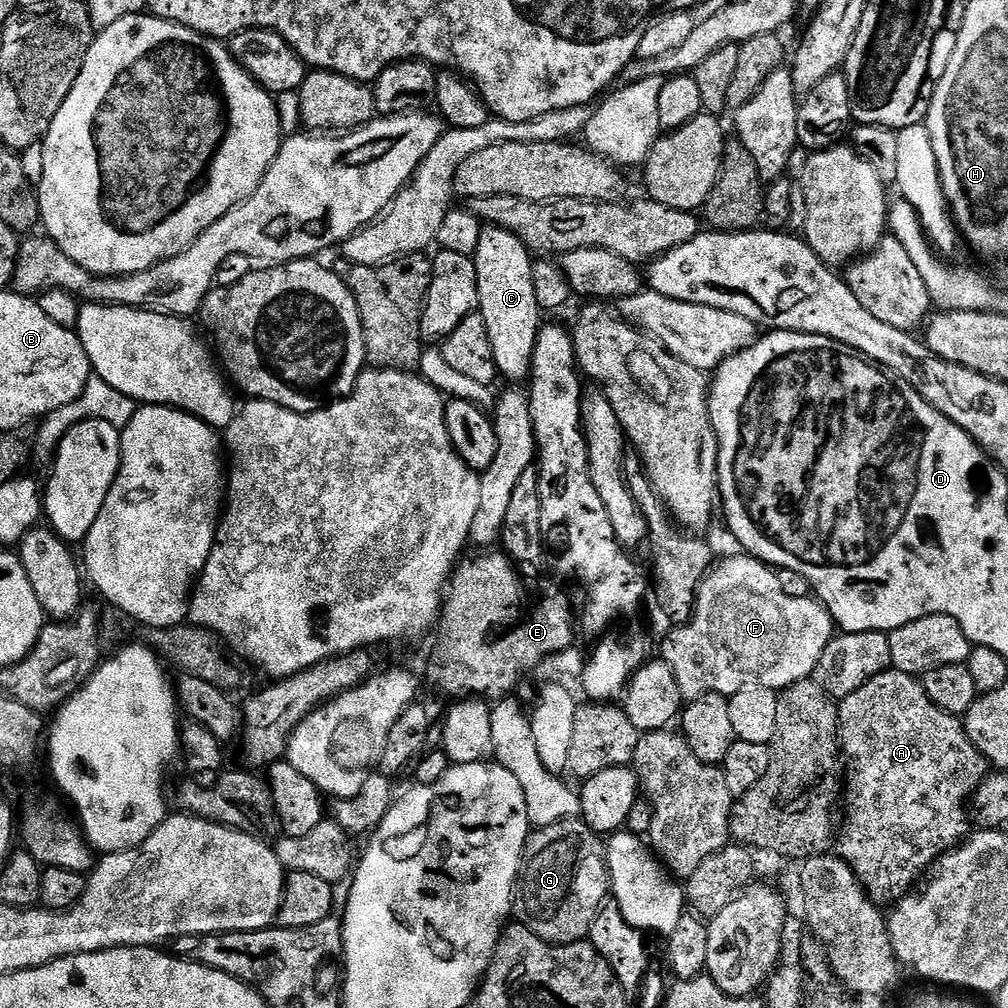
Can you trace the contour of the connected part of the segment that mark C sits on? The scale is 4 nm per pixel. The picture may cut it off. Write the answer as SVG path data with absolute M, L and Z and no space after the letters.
M485 226L474 259L478 270L478 311L490 333L497 373L503 379L505 376L508 382L527 381L532 375L534 346L542 327L538 298L534 298L533 253L514 234L510 234L510 230Z

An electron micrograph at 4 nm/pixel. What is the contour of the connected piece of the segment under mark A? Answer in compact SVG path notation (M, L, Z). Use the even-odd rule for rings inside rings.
M889 670L878 674L874 678L870 678L870 682L866 682L866 686L862 686L858 690L854 690L854 694L850 694L842 701L839 701L840 709L840 746L842 749L843 759L846 761L846 768L852 773L849 774L848 780L846 776L846 796L848 792L848 817L844 820L844 829L838 832L838 855L850 866L850 870L854 870L854 874L858 878L858 882L867 892L869 898L875 900L877 905L891 905L900 899L909 891L908 888L920 875L923 877L925 873L931 869L932 865L940 859L946 852L952 851L957 844L963 844L970 832L970 801L976 792L984 777L990 771L988 760L974 746L974 742L970 742L970 738L966 734L963 723L957 717L951 716L949 712L943 712L938 705L931 700L926 694L923 683L917 677L906 674L905 672L897 672Z

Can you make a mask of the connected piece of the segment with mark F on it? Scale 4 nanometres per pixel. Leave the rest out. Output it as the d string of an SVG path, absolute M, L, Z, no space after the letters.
M739 554L717 559L708 569L696 595L696 609L690 619L671 630L672 637L664 644L662 659L674 670L680 693L685 701L696 700L706 692L731 697L746 686L766 686L783 690L794 682L807 680L815 673L822 650L834 635L834 617L819 599L811 595L794 598L782 590L776 572L755 556Z

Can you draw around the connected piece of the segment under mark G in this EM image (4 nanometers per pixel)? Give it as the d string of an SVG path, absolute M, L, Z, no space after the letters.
M583 819L537 828L524 844L511 915L547 944L574 944L587 937L598 910L609 899L606 844Z

